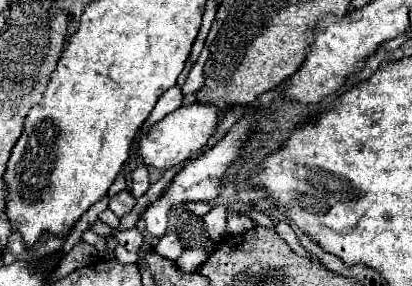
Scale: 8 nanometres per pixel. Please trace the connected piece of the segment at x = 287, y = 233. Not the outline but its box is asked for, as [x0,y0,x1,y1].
[275,221,311,257]

